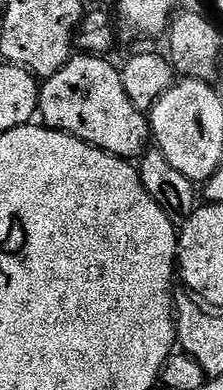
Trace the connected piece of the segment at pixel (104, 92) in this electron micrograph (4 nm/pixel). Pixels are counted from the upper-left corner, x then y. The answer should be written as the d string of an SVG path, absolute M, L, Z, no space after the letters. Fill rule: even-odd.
M74 55L63 69L56 71L56 75L45 78L38 91L38 112L41 124L61 133L71 133L76 139L117 157L141 158L152 141L150 122L147 114L138 109L136 103L132 103L132 99L128 99L128 91L124 91L119 66L106 60L110 59L102 55Z

